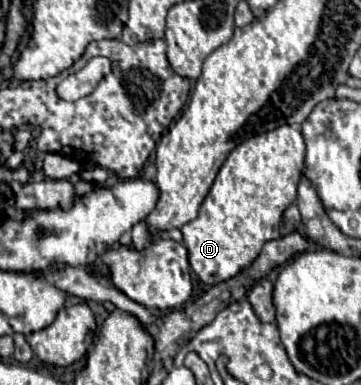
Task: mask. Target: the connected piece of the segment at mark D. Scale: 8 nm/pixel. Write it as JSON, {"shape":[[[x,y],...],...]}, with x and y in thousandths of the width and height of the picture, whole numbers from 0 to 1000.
{"shape":[[[795,322],[679,364],[629,405],[573,514],[551,540],[551,561],[501,592],[507,639],[524,655],[524,686],[568,738],[590,743],[645,722],[668,696],[690,691],[717,665],[734,629],[773,618],[778,561],[823,514],[823,473],[839,452],[839,436],[845,436],[839,348],[817,327]]]}

